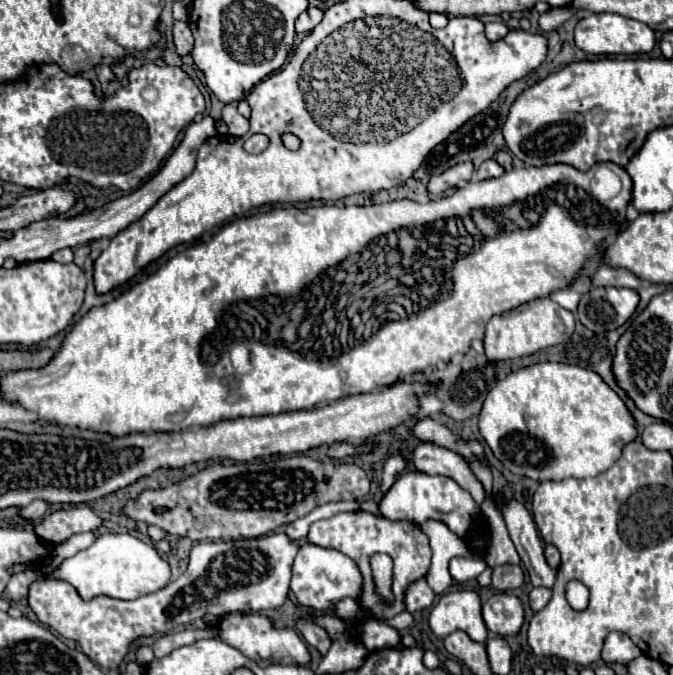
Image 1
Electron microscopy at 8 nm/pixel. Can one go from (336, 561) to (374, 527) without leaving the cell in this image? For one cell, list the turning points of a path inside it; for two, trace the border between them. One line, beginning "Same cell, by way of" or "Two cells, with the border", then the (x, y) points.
Two cells, with the border (307, 543), (339, 550), (342, 554), (346, 554), (346, 556), (349, 556), (356, 562), (363, 576), (362, 595), (359, 603)

